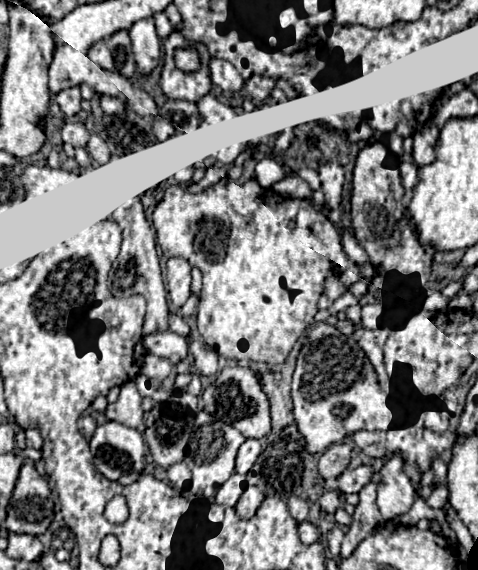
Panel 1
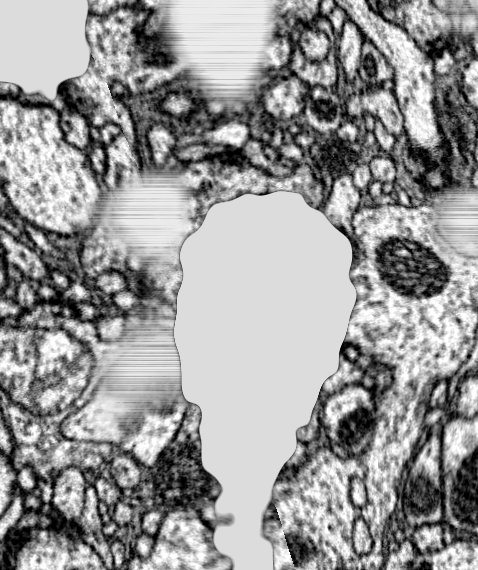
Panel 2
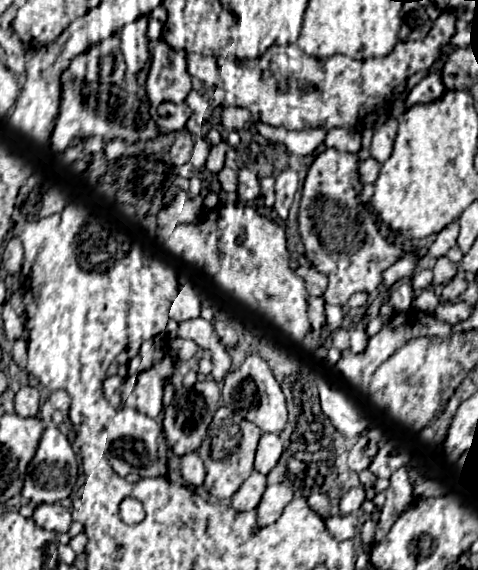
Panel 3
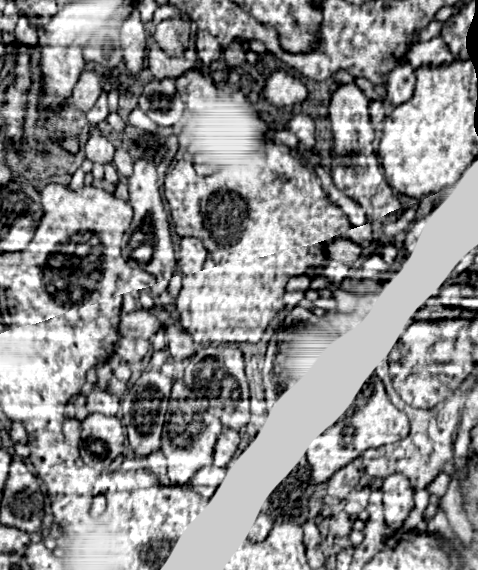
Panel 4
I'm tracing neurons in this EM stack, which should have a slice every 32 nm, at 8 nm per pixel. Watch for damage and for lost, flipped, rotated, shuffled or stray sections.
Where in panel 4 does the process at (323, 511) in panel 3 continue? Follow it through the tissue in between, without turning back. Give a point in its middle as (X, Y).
(311, 537)

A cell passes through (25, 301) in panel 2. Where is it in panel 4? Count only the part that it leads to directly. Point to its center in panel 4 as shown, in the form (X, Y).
(449, 297)

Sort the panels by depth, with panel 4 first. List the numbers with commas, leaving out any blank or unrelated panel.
4, 2, 1, 3

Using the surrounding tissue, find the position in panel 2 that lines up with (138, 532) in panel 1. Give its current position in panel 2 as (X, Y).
(339, 514)

